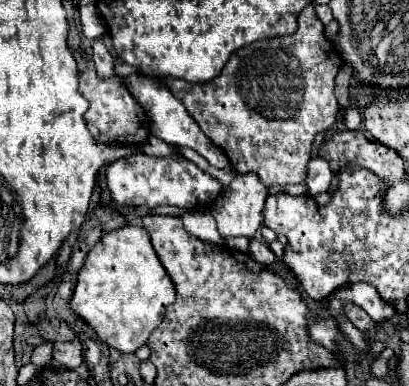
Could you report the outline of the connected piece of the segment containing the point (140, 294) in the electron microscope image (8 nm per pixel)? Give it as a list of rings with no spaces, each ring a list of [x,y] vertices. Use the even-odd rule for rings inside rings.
[[[123,226],[107,232],[89,250],[85,264],[77,274],[71,310],[97,332],[101,342],[121,354],[133,354],[147,342],[173,300],[175,286],[165,274],[147,230],[139,226]]]

